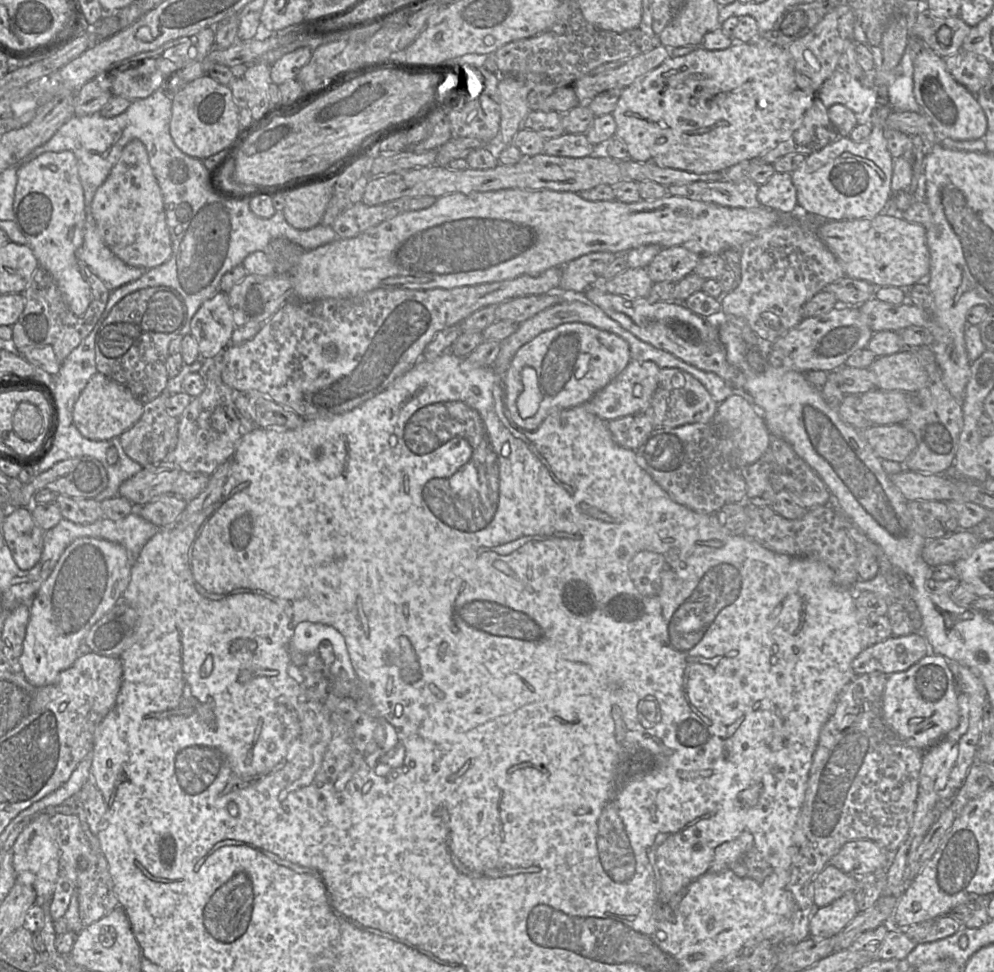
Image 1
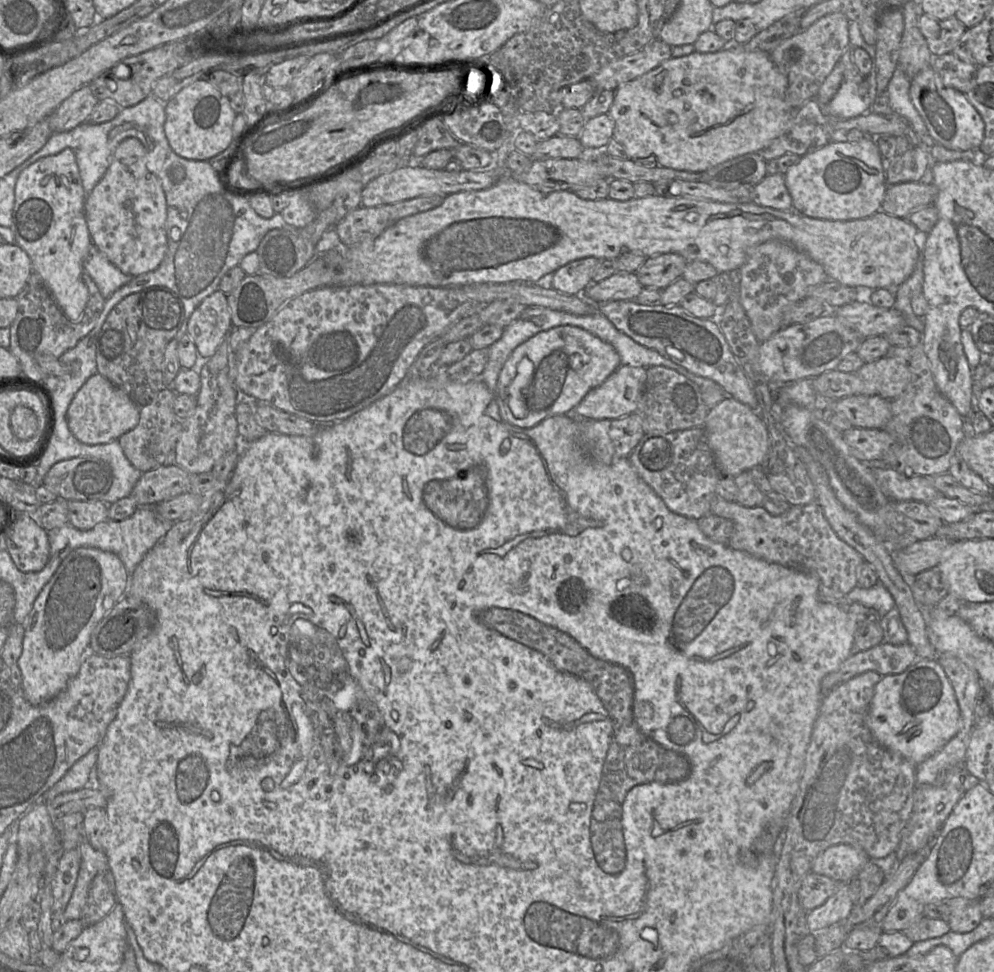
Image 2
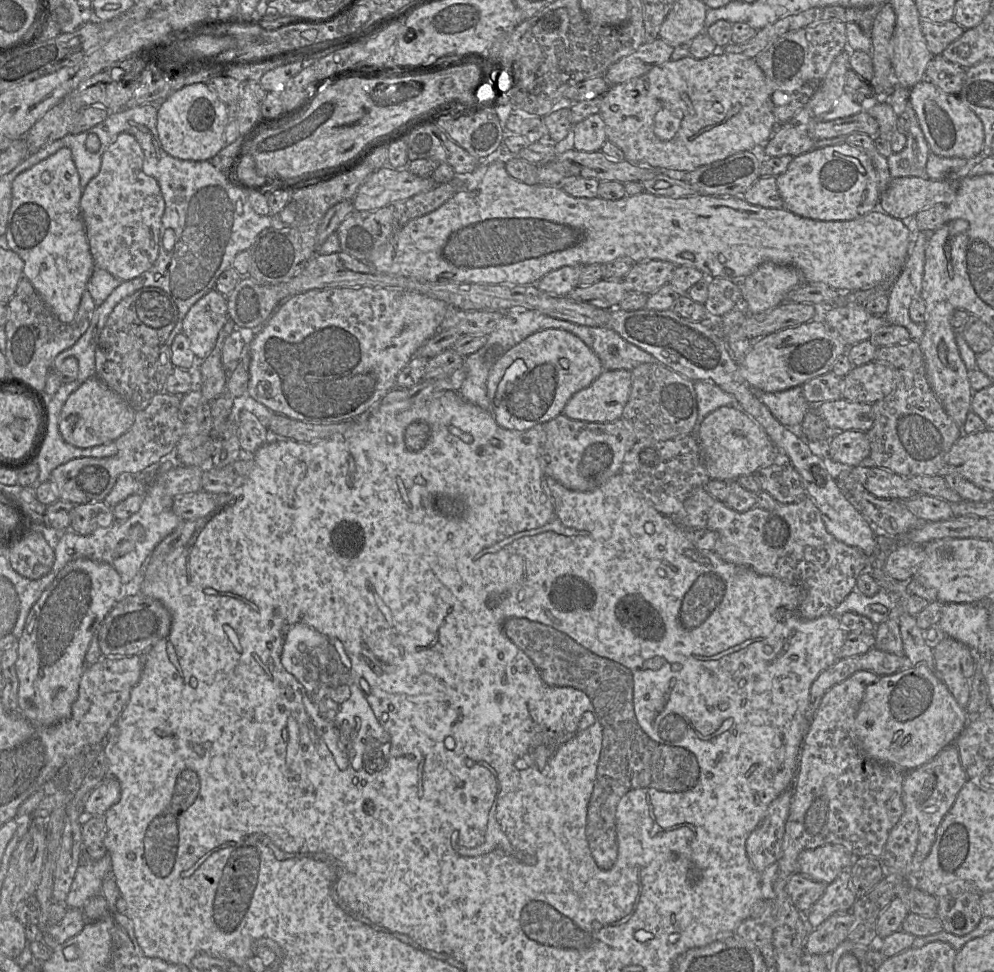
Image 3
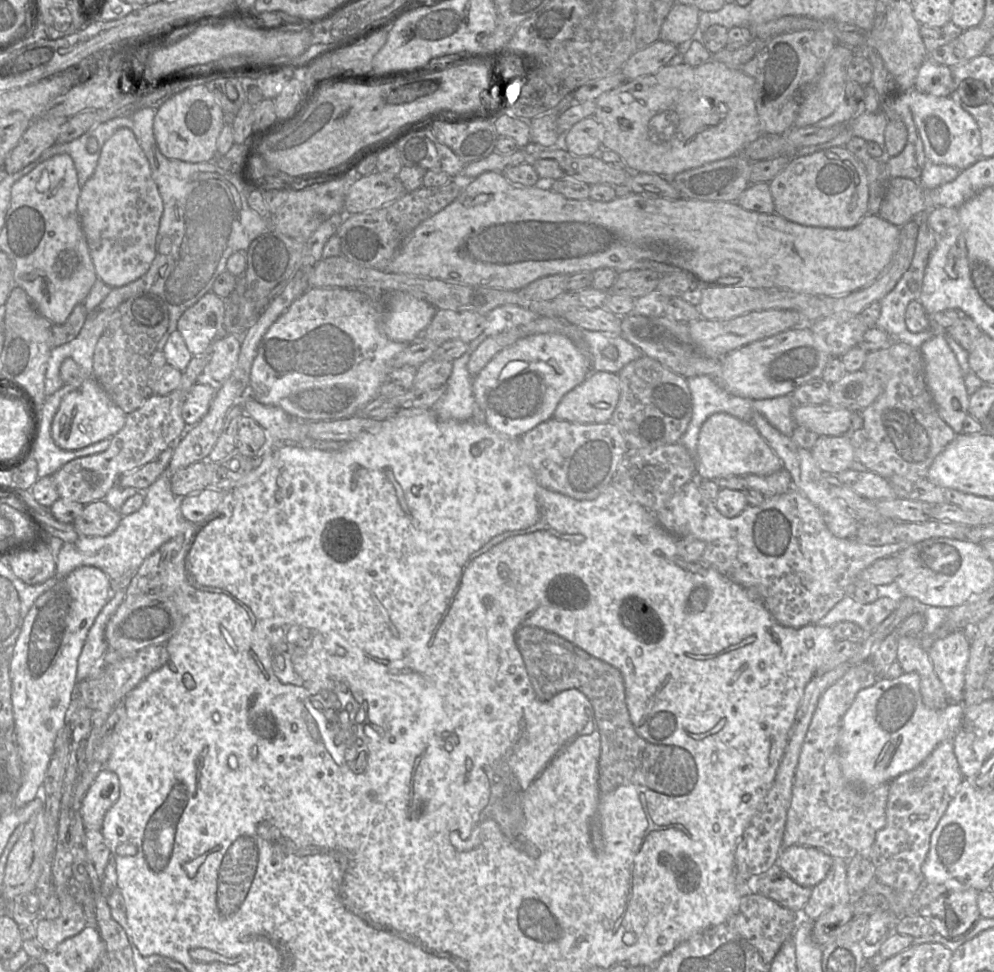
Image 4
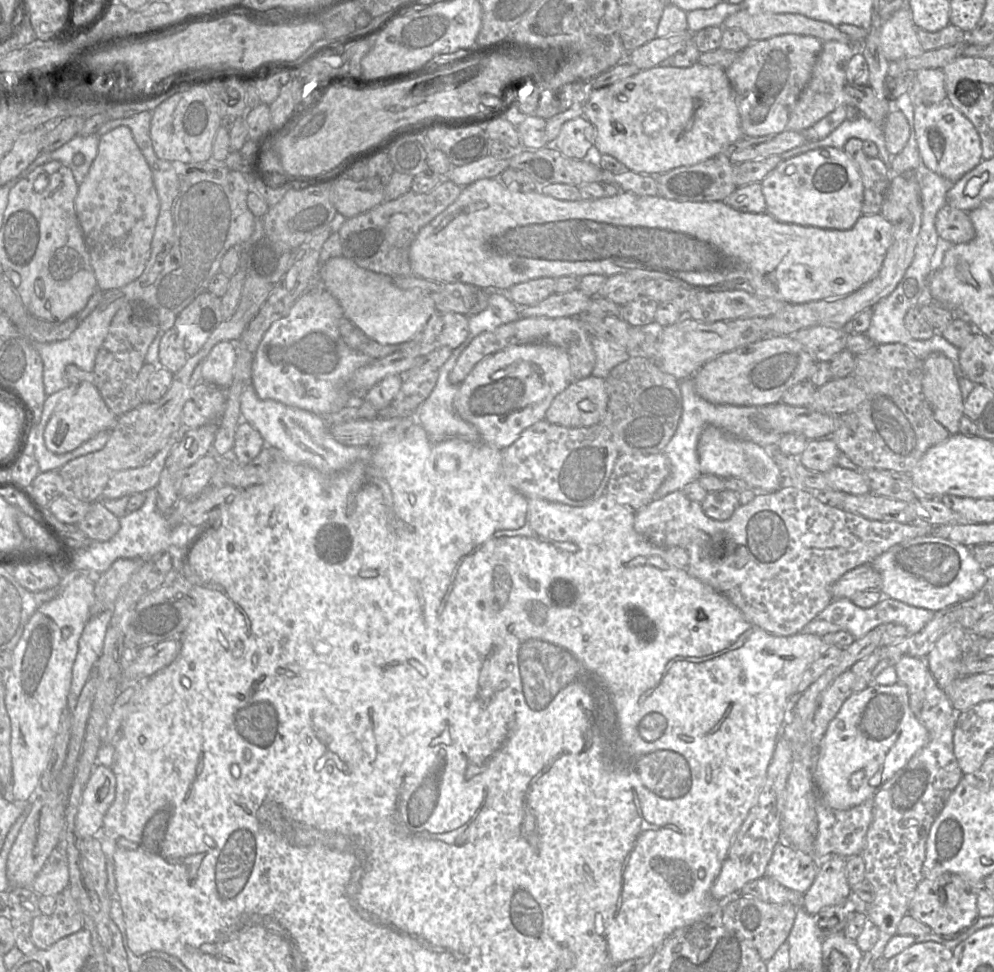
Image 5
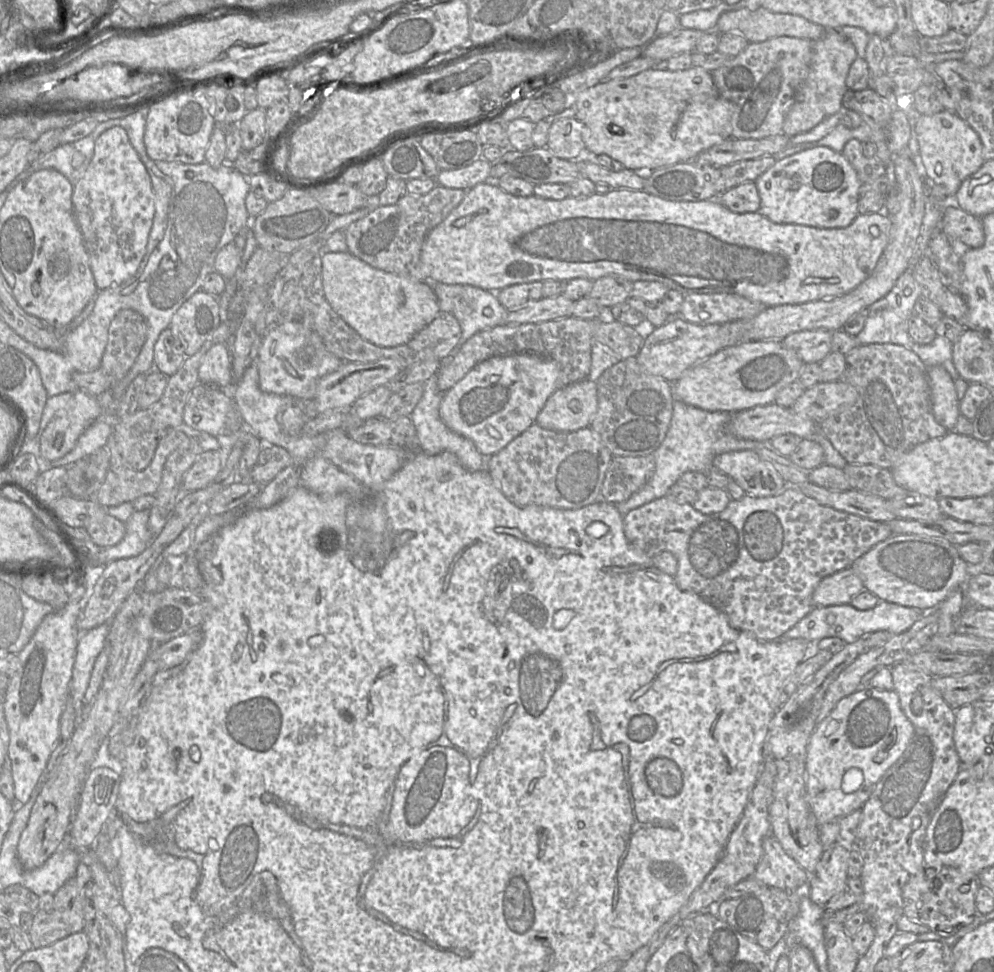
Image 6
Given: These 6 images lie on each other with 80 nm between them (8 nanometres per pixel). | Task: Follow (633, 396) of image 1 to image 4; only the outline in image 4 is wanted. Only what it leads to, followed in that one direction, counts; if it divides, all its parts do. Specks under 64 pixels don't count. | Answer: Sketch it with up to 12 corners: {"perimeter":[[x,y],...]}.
{"perimeter":[[592,371],[558,403],[553,418],[609,422],[618,373]]}

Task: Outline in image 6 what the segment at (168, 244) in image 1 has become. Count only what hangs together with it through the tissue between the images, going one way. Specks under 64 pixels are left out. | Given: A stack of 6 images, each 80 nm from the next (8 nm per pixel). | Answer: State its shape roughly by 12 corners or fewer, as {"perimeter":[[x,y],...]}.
{"perimeter":[[124,128],[96,139],[72,203],[98,291],[133,277],[155,215]]}

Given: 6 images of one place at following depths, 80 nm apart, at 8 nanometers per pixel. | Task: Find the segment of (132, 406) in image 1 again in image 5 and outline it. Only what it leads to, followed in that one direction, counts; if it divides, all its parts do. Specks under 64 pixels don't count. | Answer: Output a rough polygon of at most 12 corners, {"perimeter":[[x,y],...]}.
{"perimeter":[[94,384],[74,386],[44,430],[45,445],[68,453],[119,417]]}

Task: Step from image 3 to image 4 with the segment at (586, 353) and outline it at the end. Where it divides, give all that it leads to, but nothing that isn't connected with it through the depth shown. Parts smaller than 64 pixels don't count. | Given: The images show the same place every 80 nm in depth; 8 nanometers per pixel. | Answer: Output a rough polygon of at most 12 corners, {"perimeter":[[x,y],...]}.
{"perimeter":[[568,337],[497,353],[473,379],[484,423],[520,438],[592,372]]}

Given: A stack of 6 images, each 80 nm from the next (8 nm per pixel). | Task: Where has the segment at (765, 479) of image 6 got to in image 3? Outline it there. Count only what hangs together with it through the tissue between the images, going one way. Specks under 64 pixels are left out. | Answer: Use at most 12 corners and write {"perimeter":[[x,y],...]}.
{"perimeter":[[739,406],[697,430],[712,480],[770,466],[777,449]]}

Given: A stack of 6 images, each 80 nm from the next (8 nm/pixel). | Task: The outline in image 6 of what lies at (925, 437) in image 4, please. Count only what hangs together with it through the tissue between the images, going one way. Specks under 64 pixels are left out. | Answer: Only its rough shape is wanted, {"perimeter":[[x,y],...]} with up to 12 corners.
{"perimeter":[[858,345],[838,380],[853,405],[818,427],[848,464],[892,469],[948,433],[928,368]]}

